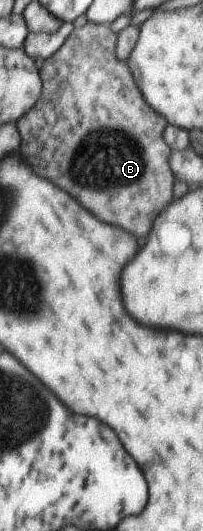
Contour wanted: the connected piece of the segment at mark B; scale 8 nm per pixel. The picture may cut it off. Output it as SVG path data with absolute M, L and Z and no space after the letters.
M87 22L84 27L80 29L74 29L74 34L68 39L68 42L50 59L45 61L44 67L41 69L41 75L45 80L44 94L41 97L41 101L29 114L26 114L17 125L24 135L24 145L28 147L22 147L22 155L26 157L28 163L32 163L34 171L40 173L42 177L48 177L48 179L54 179L62 189L70 191L74 195L74 199L78 199L84 207L90 207L90 211L94 211L94 215L98 215L98 219L106 219L106 223L114 223L120 227L120 219L122 219L122 229L130 231L132 235L138 235L138 237L146 237L150 227L152 227L152 221L156 219L156 215L166 207L173 203L173 185L175 182L174 175L170 171L170 165L168 165L168 159L171 155L171 149L166 145L164 137L164 129L169 124L164 117L158 115L149 103L146 103L144 96L140 93L136 81L134 81L133 73L129 67L128 60L120 60L116 56L116 47L118 42L118 34L114 33L108 25L92 24Z

